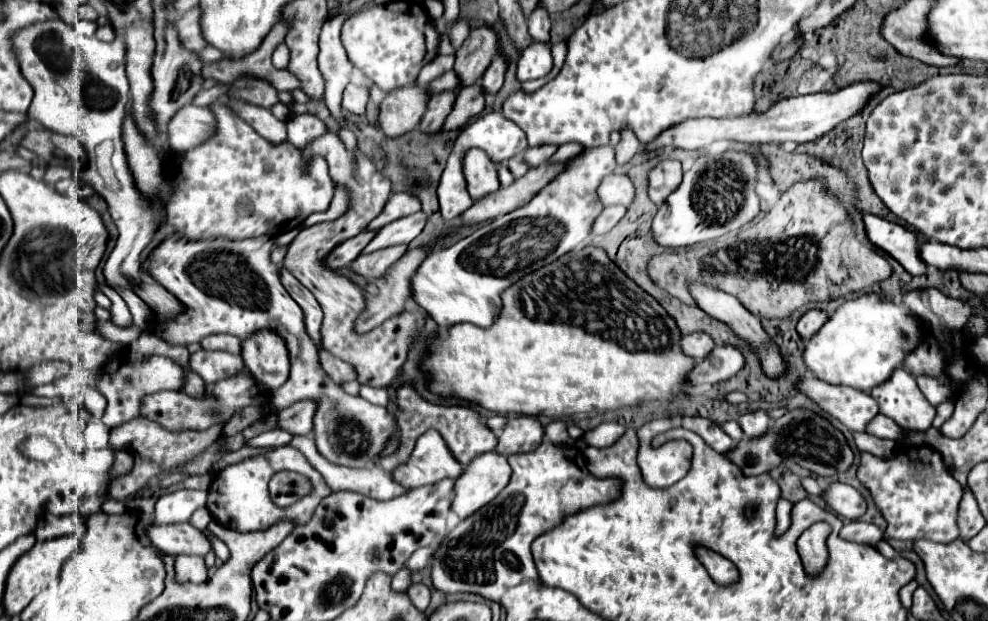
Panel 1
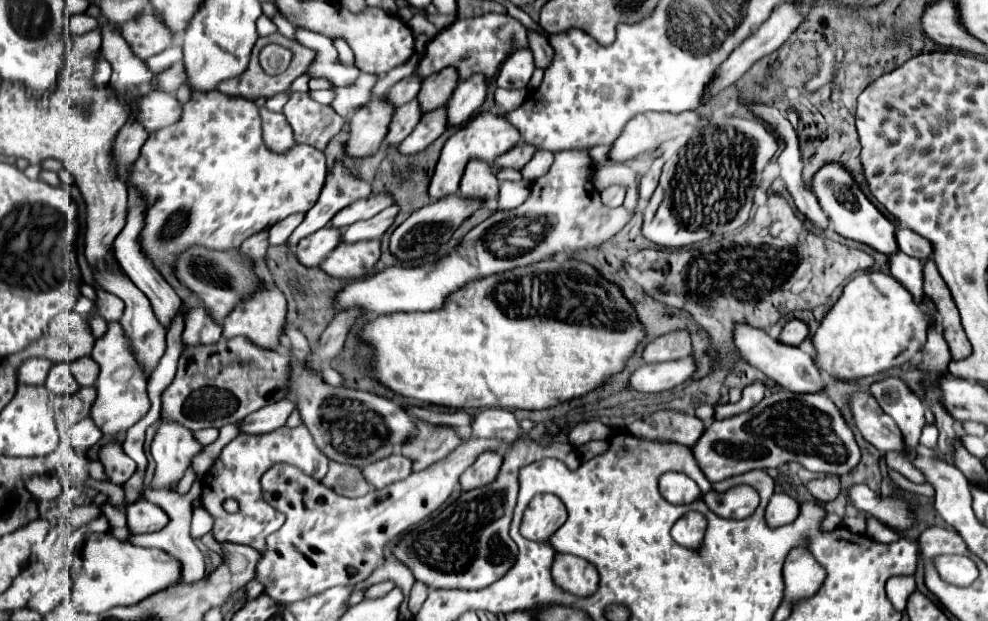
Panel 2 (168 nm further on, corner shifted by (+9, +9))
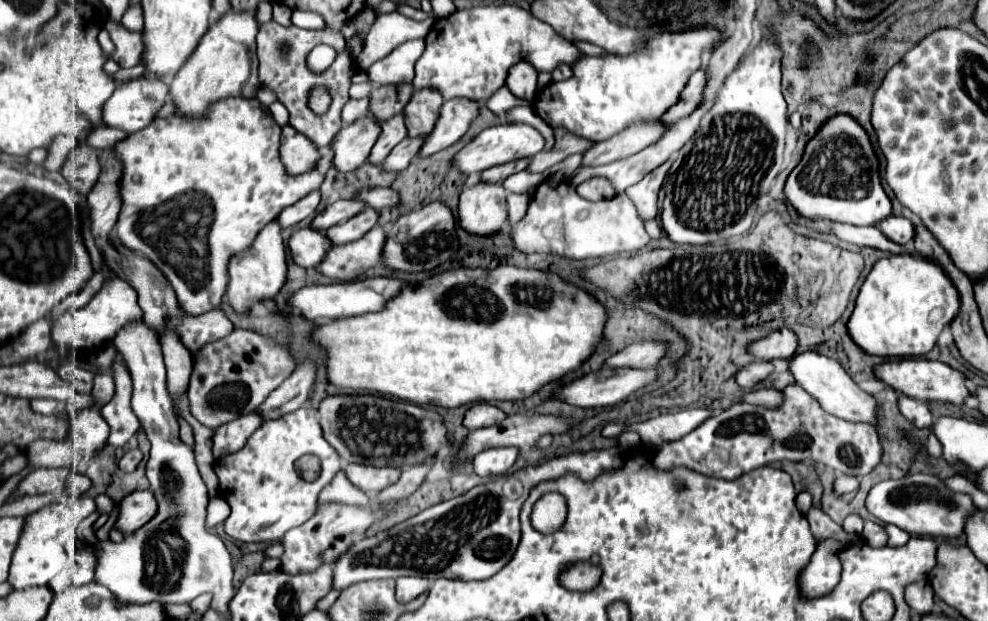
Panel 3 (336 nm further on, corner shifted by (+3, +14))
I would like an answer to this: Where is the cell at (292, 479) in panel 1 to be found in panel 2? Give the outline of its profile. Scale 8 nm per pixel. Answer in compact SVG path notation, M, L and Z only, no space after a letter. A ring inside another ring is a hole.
M470 438L464 442L464 446L458 446L448 458L428 466L426 470L410 474L406 480L394 482L382 490L370 490L366 496L360 498L348 498L340 496L328 486L322 486L322 482L306 476L300 468L290 464L274 464L264 476L262 476L262 494L264 500L286 514L286 522L280 530L270 534L266 538L266 548L262 550L262 556L256 566L256 580L264 586L264 594L270 596L278 604L294 604L300 600L306 600L310 596L318 596L334 586L356 586L362 584L382 562L386 548L400 540L406 532L416 528L424 518L428 518L432 512L436 512L450 494L458 488L460 474L478 458L484 450L498 450L502 448L502 442L484 442L482 438Z

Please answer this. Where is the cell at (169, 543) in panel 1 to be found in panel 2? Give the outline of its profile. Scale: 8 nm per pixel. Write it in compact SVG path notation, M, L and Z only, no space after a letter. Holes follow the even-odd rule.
M138 500L130 504L126 508L126 516L128 516L128 528L132 534L158 532L168 524L168 514L160 506L148 500Z

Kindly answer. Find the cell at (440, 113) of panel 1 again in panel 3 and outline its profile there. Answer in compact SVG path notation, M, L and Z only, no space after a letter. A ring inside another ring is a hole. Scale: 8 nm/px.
M402 115L392 117L390 121L384 121L380 127L382 127L382 133L380 133L376 145L372 147L370 157L368 157L370 165L382 165L382 161L386 159L386 155L408 135Z

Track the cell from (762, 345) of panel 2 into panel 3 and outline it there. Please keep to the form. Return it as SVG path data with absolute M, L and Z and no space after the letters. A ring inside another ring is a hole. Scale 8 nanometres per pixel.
M806 351L806 353L792 357L788 361L788 369L794 375L796 383L802 385L822 405L824 411L834 413L836 417L852 421L852 423L860 421L860 423L870 423L872 427L878 425L878 403L876 403L876 399L872 395L868 395L866 391L862 391L852 381L846 375L846 371L838 365L838 361L824 357L820 353L814 353L814 351Z

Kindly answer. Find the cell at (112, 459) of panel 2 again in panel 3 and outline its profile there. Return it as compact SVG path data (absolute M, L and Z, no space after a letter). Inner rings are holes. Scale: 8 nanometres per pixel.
M130 449L126 455L122 455L122 459L118 461L118 467L120 467L120 471L124 471L124 473L132 473L132 471L138 467L140 461L142 461L140 449Z

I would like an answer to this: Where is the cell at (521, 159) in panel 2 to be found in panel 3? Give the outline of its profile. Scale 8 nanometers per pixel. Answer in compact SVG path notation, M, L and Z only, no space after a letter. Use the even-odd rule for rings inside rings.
M526 159L526 161L514 161L514 163L510 163L510 165L498 165L498 167L494 167L494 169L486 169L486 171L480 173L480 181L482 181L482 183L502 183L508 175L526 169L528 163L530 163L530 161Z

